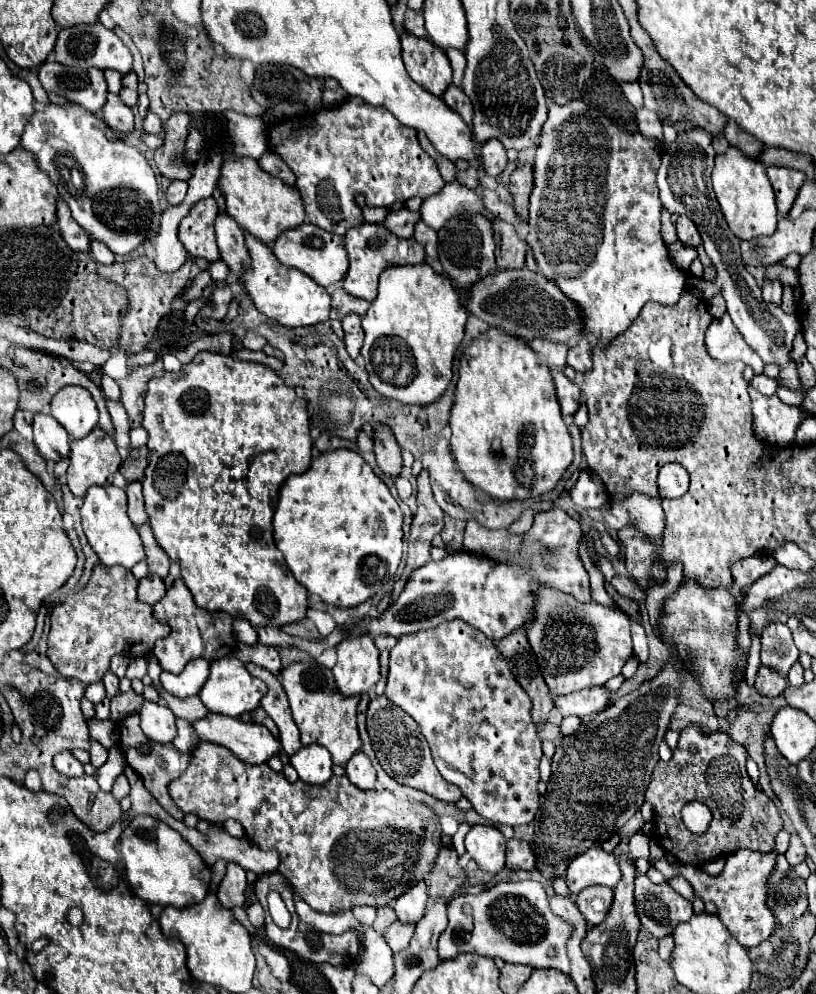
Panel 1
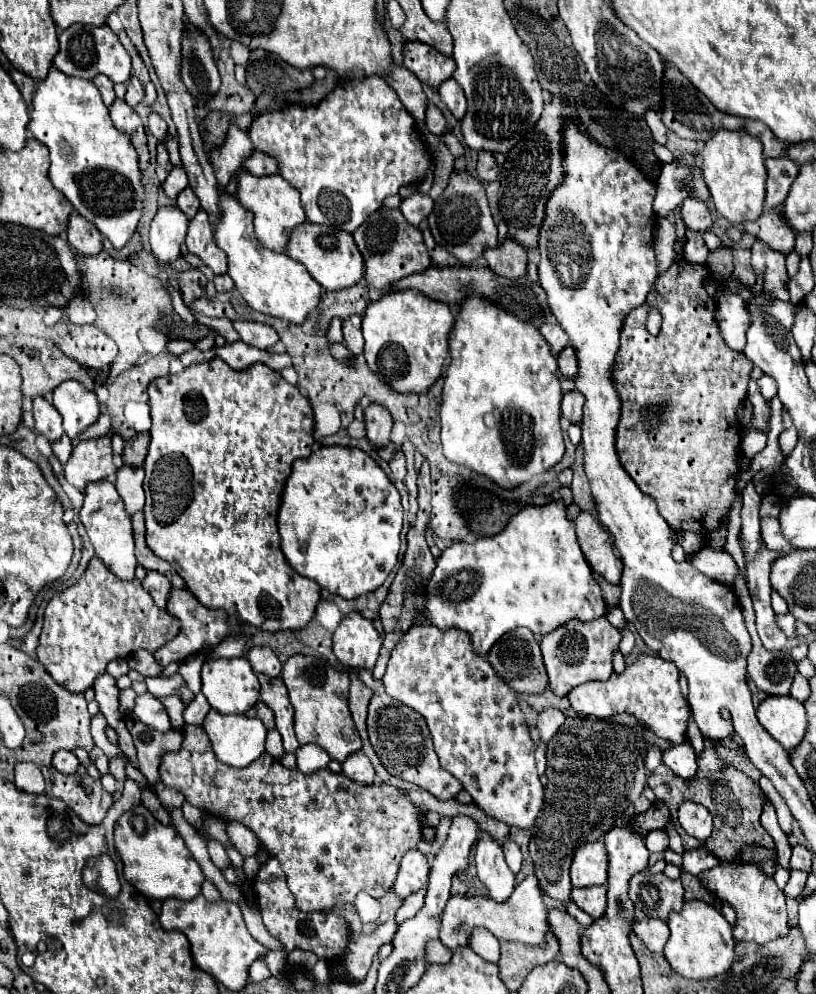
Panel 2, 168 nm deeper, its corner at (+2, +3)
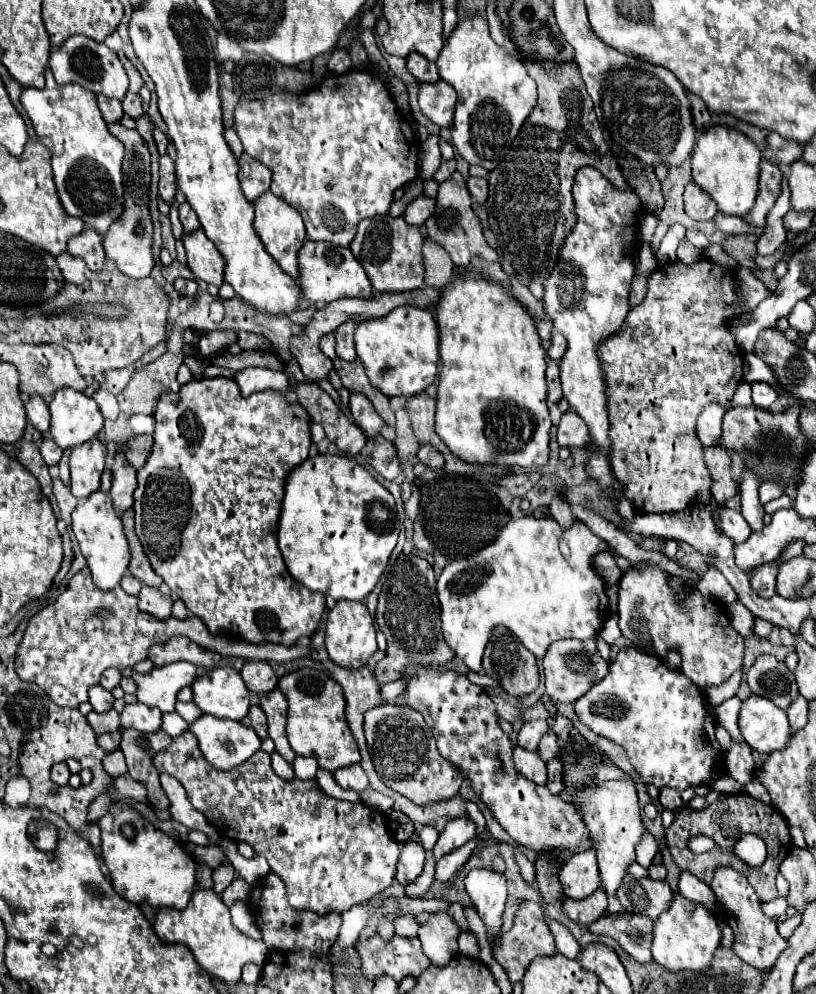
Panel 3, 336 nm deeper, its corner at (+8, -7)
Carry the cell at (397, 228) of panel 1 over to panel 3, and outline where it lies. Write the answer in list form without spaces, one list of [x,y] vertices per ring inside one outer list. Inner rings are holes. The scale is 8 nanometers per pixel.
[[[418,196],[414,202],[408,204],[408,208],[404,210],[404,220],[408,220],[410,226],[422,226],[434,212],[436,208],[436,200],[434,198],[426,198],[426,196]]]

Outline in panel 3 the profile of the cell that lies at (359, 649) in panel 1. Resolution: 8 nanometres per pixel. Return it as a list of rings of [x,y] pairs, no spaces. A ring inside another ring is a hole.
[[[336,602],[334,610],[330,610],[328,614],[326,650],[330,660],[342,668],[354,670],[368,664],[368,660],[376,652],[376,630],[372,624],[372,616],[362,602]]]

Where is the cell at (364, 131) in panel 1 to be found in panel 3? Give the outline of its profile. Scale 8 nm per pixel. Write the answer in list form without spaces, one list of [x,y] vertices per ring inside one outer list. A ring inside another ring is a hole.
[[[370,70],[362,72],[364,74],[330,76],[318,90],[306,96],[272,94],[262,100],[242,102],[236,108],[234,128],[244,152],[272,170],[270,190],[300,212],[310,240],[328,240],[338,246],[348,246],[358,222],[374,214],[384,216],[392,204],[394,190],[418,176],[416,162],[420,144],[412,126],[398,112],[388,88]]]

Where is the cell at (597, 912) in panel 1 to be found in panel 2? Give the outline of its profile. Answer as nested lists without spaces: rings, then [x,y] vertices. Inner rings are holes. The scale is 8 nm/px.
[[[606,884],[590,888],[574,888],[572,900],[592,918],[600,918],[606,912]]]

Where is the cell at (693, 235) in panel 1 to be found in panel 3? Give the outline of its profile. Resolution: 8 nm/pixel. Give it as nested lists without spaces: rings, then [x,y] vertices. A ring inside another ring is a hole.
[[[690,182],[684,192],[684,210],[696,222],[708,222],[716,216],[716,204],[694,184]]]

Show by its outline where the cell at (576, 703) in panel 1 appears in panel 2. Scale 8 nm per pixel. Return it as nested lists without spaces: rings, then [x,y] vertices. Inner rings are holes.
[[[638,654],[638,658],[630,666],[626,666],[622,674],[614,672],[606,682],[580,684],[578,688],[574,688],[574,692],[570,692],[568,700],[580,716],[610,718],[614,714],[626,712],[648,730],[652,730],[658,738],[668,740],[672,746],[686,742],[690,708],[678,686],[678,668],[656,654]]]

